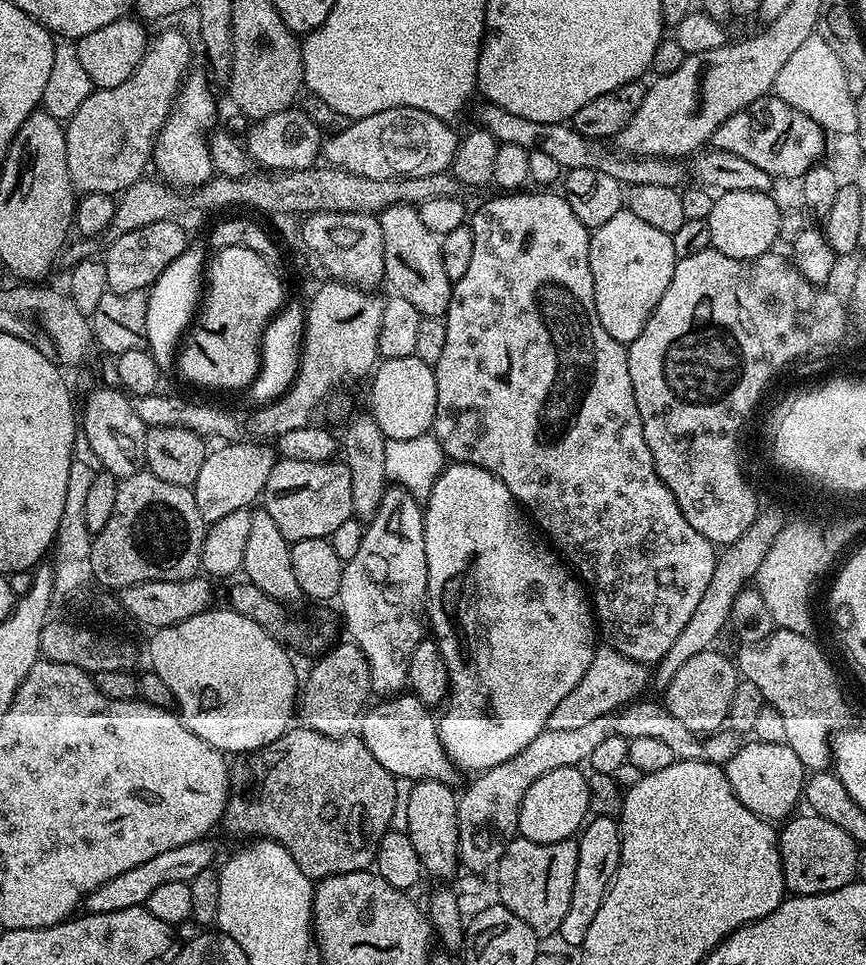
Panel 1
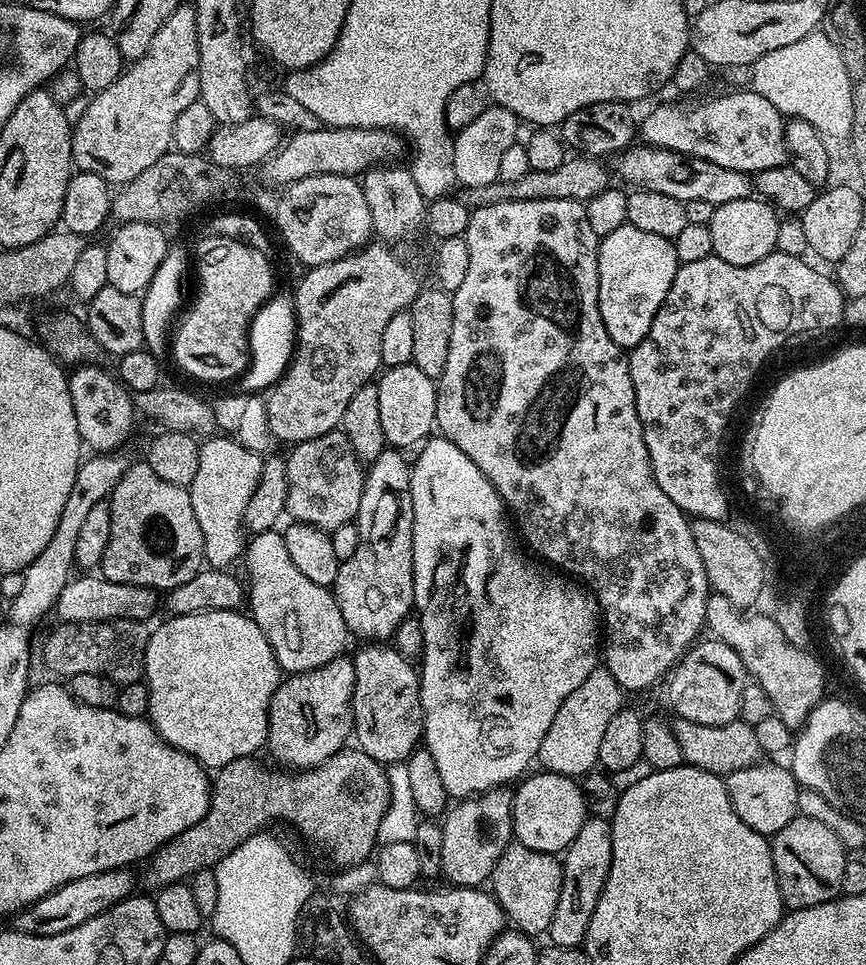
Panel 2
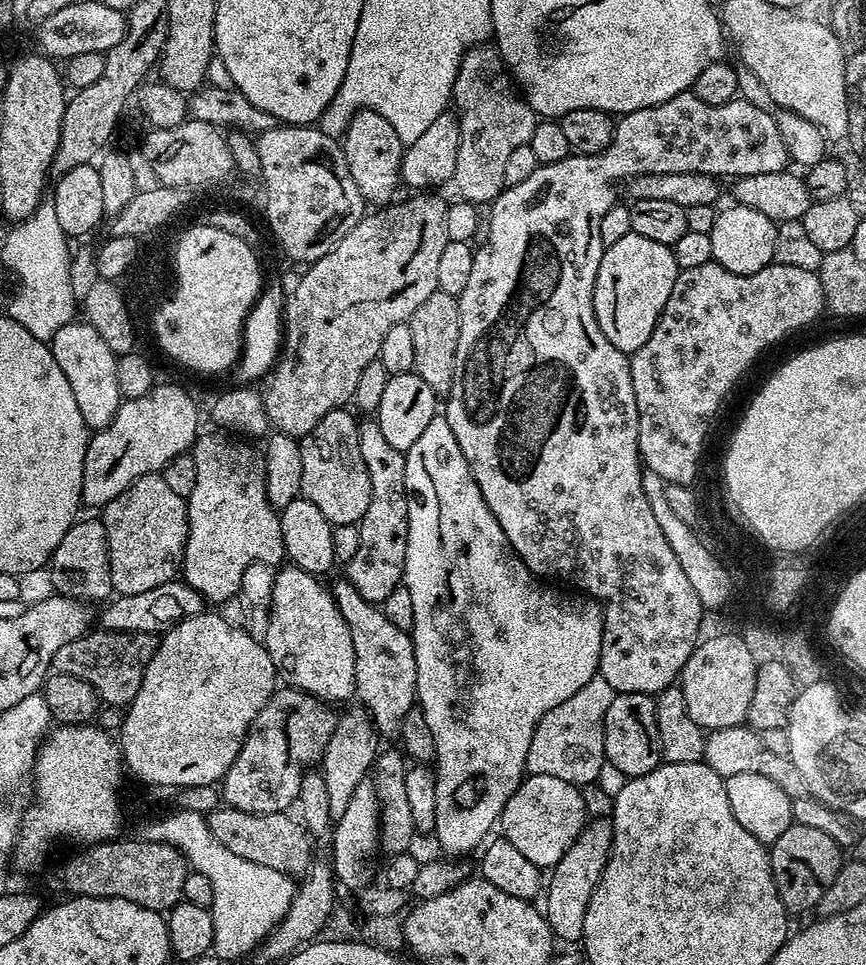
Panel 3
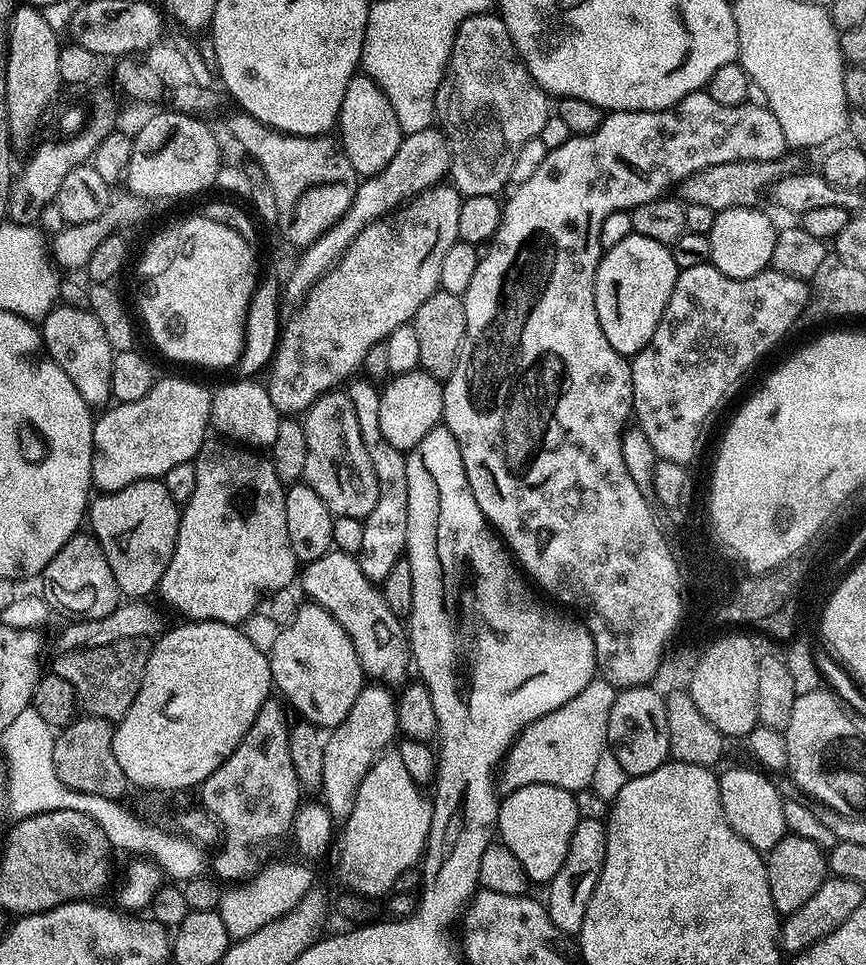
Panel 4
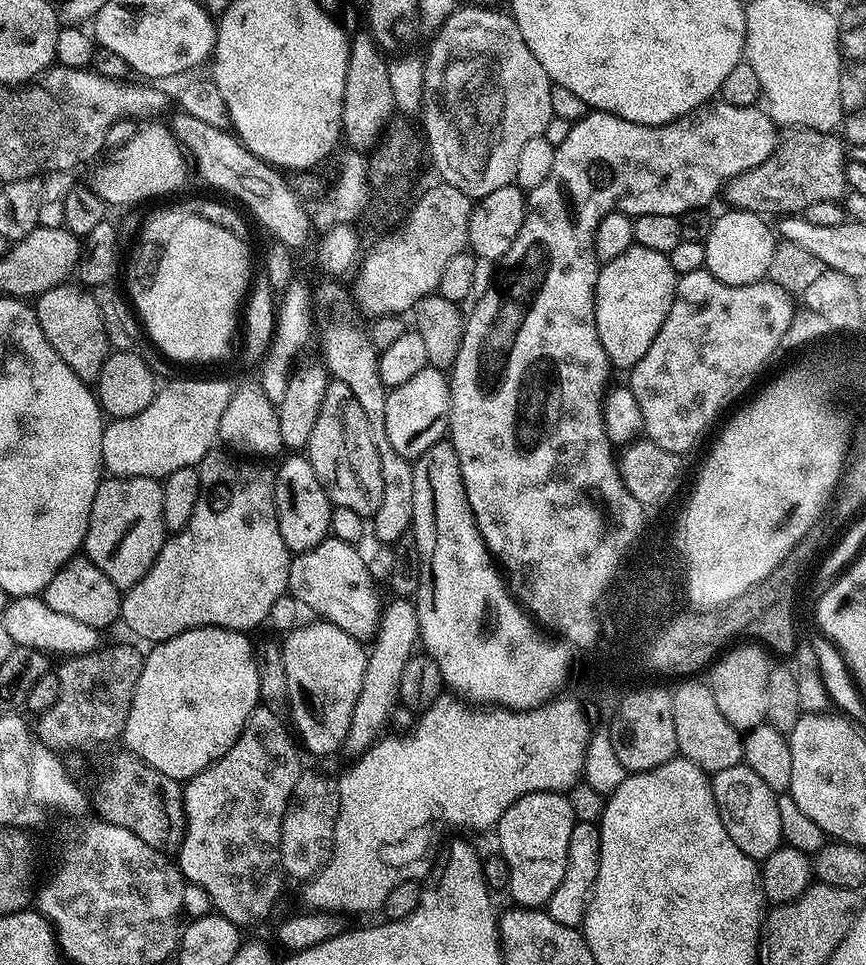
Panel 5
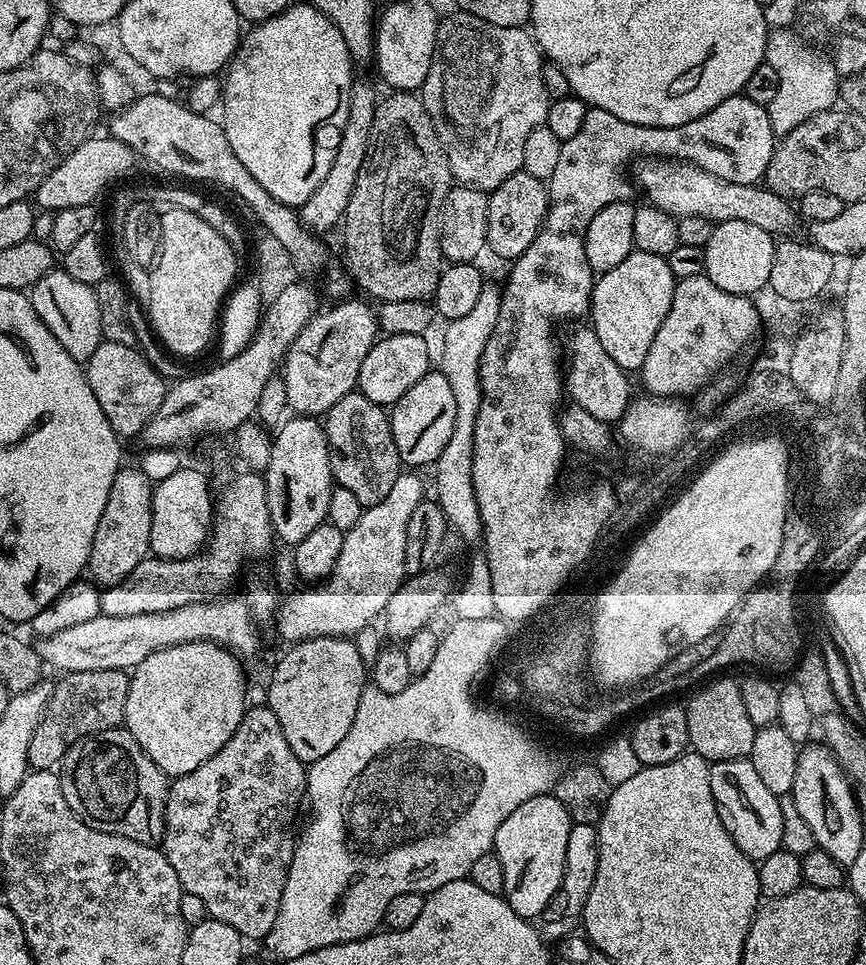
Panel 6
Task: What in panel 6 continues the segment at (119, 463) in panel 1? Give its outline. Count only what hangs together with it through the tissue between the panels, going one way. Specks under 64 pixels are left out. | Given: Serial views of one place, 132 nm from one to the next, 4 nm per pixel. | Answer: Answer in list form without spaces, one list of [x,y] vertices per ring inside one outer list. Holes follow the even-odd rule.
[[[62,270],[47,272],[30,290],[30,299],[38,318],[46,322],[50,334],[62,342],[66,354],[70,358],[86,362],[94,350],[98,350],[100,341],[104,339],[102,334],[102,313],[98,311],[98,298],[95,287],[86,282],[78,282],[70,278]]]

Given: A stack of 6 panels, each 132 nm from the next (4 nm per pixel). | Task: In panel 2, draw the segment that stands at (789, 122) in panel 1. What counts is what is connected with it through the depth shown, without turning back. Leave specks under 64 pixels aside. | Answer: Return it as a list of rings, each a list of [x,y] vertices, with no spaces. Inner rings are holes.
[[[745,90],[722,96],[713,104],[706,105],[697,116],[686,117],[684,128],[676,128],[675,106],[664,104],[654,109],[645,120],[643,117],[639,121],[638,136],[645,145],[654,148],[683,149],[689,156],[726,166],[726,170],[755,174],[789,163],[788,147],[784,141],[785,123],[785,117],[766,97]]]

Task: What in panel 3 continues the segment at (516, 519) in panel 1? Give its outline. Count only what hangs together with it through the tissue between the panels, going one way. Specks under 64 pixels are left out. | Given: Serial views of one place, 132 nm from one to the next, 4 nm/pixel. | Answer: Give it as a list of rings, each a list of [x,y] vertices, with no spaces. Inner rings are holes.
[[[436,415],[430,426],[422,430],[418,442],[414,442],[414,446],[410,446],[404,453],[404,457],[408,494],[408,541],[402,584],[410,590],[410,598],[414,598],[414,622],[410,635],[416,655],[416,699],[422,714],[426,714],[426,722],[430,726],[430,734],[434,734],[436,747],[434,771],[437,786],[437,824],[434,839],[440,843],[445,857],[464,858],[460,856],[466,855],[467,852],[475,853],[485,843],[484,835],[491,828],[497,827],[510,794],[520,785],[526,772],[524,763],[530,750],[530,738],[534,738],[534,730],[540,719],[550,710],[554,710],[554,706],[566,702],[566,698],[578,694],[578,690],[582,690],[582,686],[586,686],[590,678],[598,675],[604,613],[595,599],[571,600],[570,597],[547,588],[544,585],[547,583],[522,563],[520,555],[510,546],[502,526],[498,526],[498,518],[494,518],[490,506],[486,506],[486,498],[482,498],[482,490],[458,446],[458,438],[454,438],[454,430],[450,430],[447,415]]]

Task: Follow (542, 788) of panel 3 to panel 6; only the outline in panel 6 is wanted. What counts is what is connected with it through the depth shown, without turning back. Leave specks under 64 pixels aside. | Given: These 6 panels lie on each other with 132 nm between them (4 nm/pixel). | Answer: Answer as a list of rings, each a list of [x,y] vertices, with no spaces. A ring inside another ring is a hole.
[[[549,794],[530,798],[530,802],[522,802],[522,806],[518,806],[518,810],[514,810],[514,814],[510,814],[510,818],[502,822],[502,826],[498,826],[494,851],[502,862],[503,897],[508,901],[510,910],[514,910],[514,914],[525,918],[543,917],[550,898],[554,898],[562,882],[566,862],[566,838],[570,838],[572,825],[571,818],[566,814],[566,806],[562,806],[562,802],[558,802],[554,794]]]

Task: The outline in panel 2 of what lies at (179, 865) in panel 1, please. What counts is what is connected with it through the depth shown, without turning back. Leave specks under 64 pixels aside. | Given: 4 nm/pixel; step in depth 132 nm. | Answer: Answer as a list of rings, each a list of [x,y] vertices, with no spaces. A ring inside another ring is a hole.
[[[115,868],[98,874],[86,874],[86,878],[66,882],[66,886],[46,894],[46,898],[15,913],[15,931],[35,936],[53,936],[62,934],[66,930],[74,930],[74,926],[82,926],[82,922],[90,922],[90,918],[110,910],[137,891],[136,880],[130,873],[128,868]]]

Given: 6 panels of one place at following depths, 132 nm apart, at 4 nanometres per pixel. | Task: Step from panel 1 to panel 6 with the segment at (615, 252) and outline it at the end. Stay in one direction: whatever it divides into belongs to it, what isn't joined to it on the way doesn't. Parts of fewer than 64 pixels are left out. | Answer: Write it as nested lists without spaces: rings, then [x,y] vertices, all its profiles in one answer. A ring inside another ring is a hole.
[[[634,250],[614,270],[599,273],[593,283],[590,326],[602,342],[602,350],[625,372],[635,373],[646,362],[650,342],[654,342],[654,334],[672,305],[676,281],[665,257]]]

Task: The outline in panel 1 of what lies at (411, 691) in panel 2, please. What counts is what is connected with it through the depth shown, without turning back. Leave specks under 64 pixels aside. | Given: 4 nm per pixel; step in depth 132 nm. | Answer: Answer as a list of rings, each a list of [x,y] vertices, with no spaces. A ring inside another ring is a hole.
[[[400,694],[380,702],[377,708],[371,708],[358,721],[358,735],[370,754],[386,766],[391,776],[413,782],[437,780],[449,786],[455,785],[458,769],[445,754],[437,721],[428,717],[429,709],[421,700],[411,694]]]

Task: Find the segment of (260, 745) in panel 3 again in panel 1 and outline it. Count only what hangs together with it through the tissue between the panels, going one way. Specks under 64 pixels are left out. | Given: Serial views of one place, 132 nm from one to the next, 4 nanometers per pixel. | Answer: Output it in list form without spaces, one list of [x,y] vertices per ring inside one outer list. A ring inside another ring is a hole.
[[[351,642],[339,644],[329,647],[317,659],[321,660],[309,670],[305,680],[303,677],[298,692],[299,723],[323,736],[337,738],[349,735],[357,727],[372,692],[370,666],[362,650]]]

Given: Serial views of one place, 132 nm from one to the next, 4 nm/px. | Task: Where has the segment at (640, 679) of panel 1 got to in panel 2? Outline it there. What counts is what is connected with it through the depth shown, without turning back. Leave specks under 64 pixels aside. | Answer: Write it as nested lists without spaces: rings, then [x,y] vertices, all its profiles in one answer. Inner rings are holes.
[[[597,666],[558,706],[558,714],[554,714],[554,722],[550,722],[550,730],[546,730],[546,738],[542,738],[542,746],[538,757],[538,764],[543,771],[557,772],[563,776],[573,778],[583,778],[593,771],[598,764],[598,746],[602,746],[602,734],[606,730],[606,725],[610,723],[610,718],[618,714],[620,709],[625,707],[625,689],[610,674],[608,669]]]

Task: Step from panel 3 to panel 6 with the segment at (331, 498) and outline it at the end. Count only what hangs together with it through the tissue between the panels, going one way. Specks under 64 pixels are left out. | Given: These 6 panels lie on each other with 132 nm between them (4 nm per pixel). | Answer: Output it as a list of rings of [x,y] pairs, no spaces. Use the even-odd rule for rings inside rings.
[[[359,390],[338,398],[334,406],[323,417],[324,433],[328,439],[328,457],[333,481],[339,487],[351,490],[358,502],[366,509],[382,502],[386,494],[398,482],[402,471],[402,461],[398,446],[394,446],[394,434],[389,413]]]

